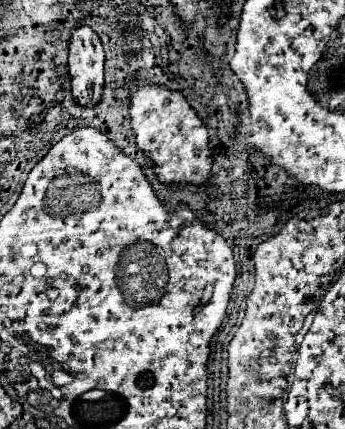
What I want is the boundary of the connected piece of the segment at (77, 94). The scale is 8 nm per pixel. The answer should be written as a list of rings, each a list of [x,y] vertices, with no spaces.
[[[88,25],[72,33],[68,69],[74,101],[82,107],[98,105],[104,89],[104,49]]]

